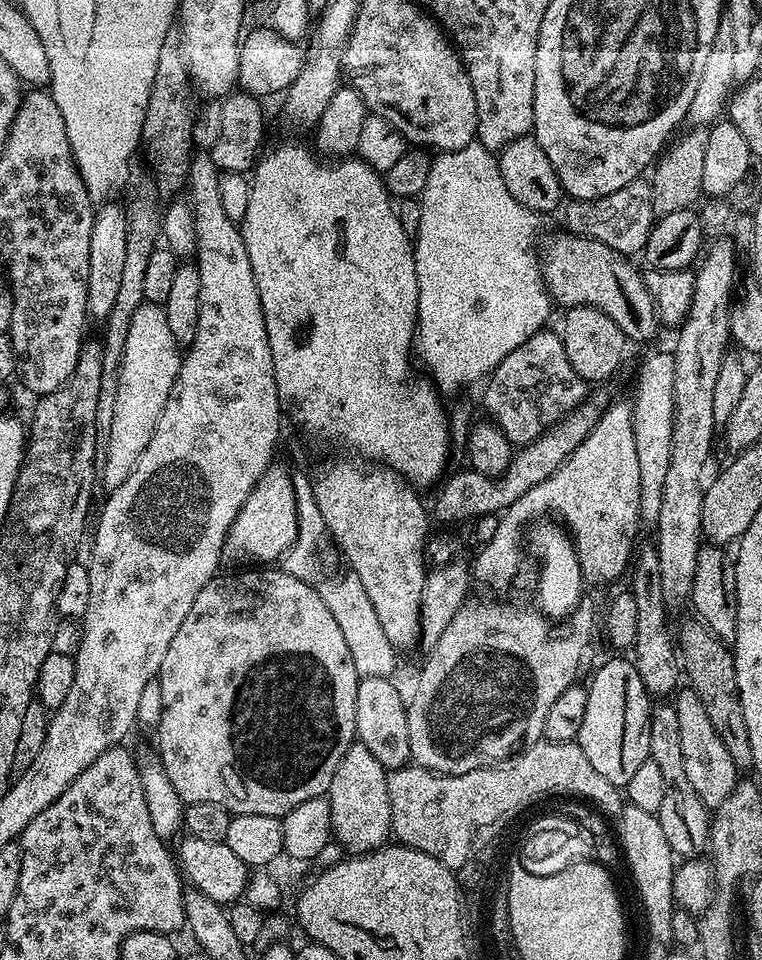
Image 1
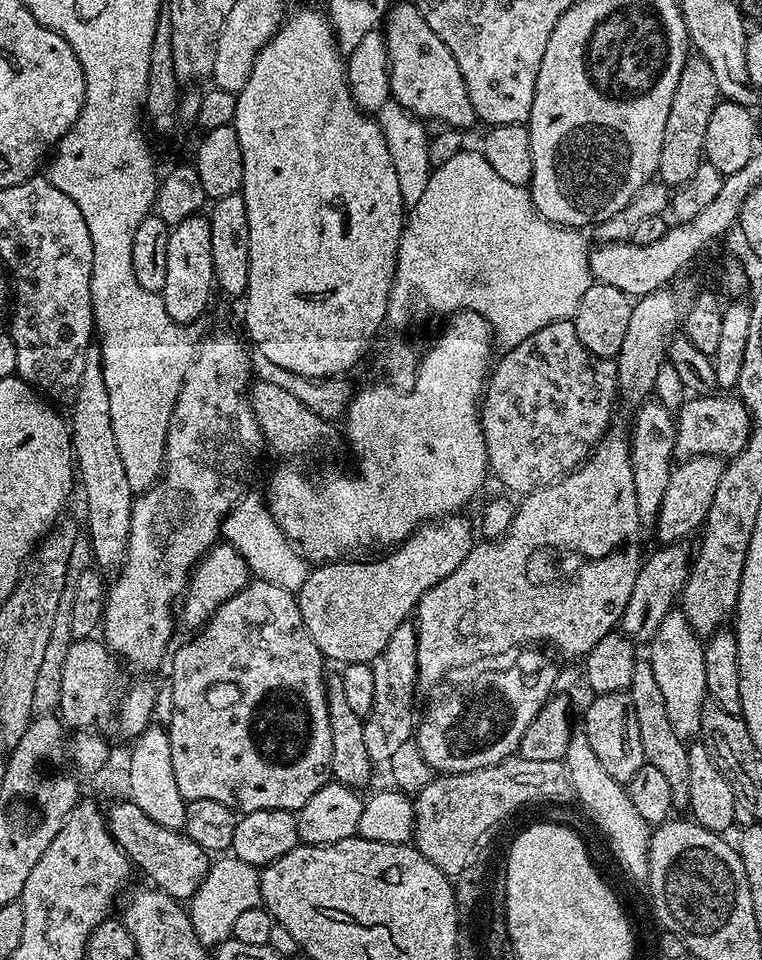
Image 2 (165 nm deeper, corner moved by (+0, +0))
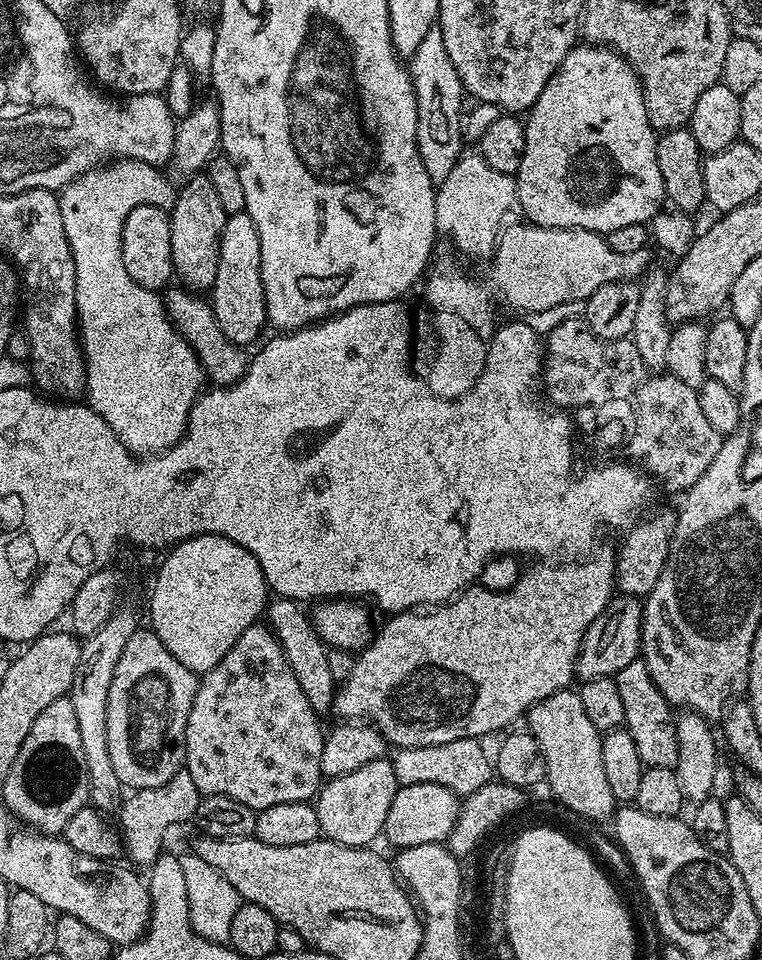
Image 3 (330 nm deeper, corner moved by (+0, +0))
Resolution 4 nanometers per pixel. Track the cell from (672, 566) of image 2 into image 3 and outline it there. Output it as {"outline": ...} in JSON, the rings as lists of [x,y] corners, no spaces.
{"outline":[[[613,595],[604,607],[604,613],[584,632],[580,654],[576,658],[576,676],[581,681],[615,677],[622,666],[630,666],[640,656],[640,635],[644,625],[644,609],[641,597]]]}

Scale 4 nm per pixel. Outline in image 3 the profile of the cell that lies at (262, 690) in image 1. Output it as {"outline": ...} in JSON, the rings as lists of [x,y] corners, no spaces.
{"outline":[[[257,622],[245,630],[236,644],[221,661],[210,671],[203,673],[196,689],[196,697],[190,706],[190,718],[186,722],[186,738],[184,739],[184,764],[201,794],[213,796],[226,794],[226,798],[234,798],[234,802],[242,802],[253,810],[278,806],[278,802],[308,802],[319,793],[322,787],[322,746],[325,733],[320,732],[321,717],[306,702],[306,694],[302,694],[302,686],[298,686],[298,678],[294,678],[294,670],[290,670],[290,662],[286,662],[286,654],[276,640],[276,635],[267,623]]]}

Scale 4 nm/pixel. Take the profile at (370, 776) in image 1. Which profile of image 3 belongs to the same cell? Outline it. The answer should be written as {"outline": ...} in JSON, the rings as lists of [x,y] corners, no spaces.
{"outline":[[[276,598],[267,605],[266,623],[271,628],[276,640],[286,654],[286,662],[290,662],[290,670],[294,670],[294,678],[298,678],[298,686],[302,686],[302,694],[306,694],[306,702],[318,714],[331,713],[336,703],[338,681],[330,674],[329,649],[320,640],[309,613],[303,612],[301,605],[294,600]]]}

